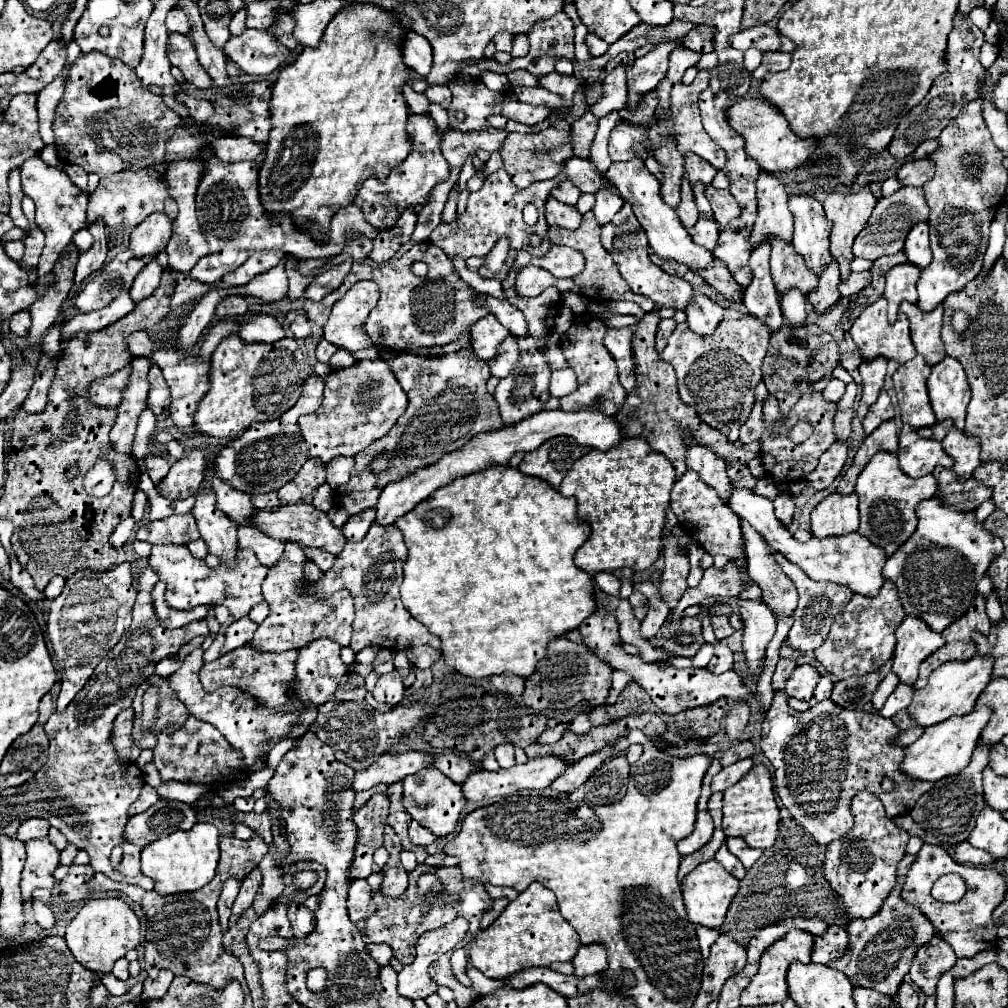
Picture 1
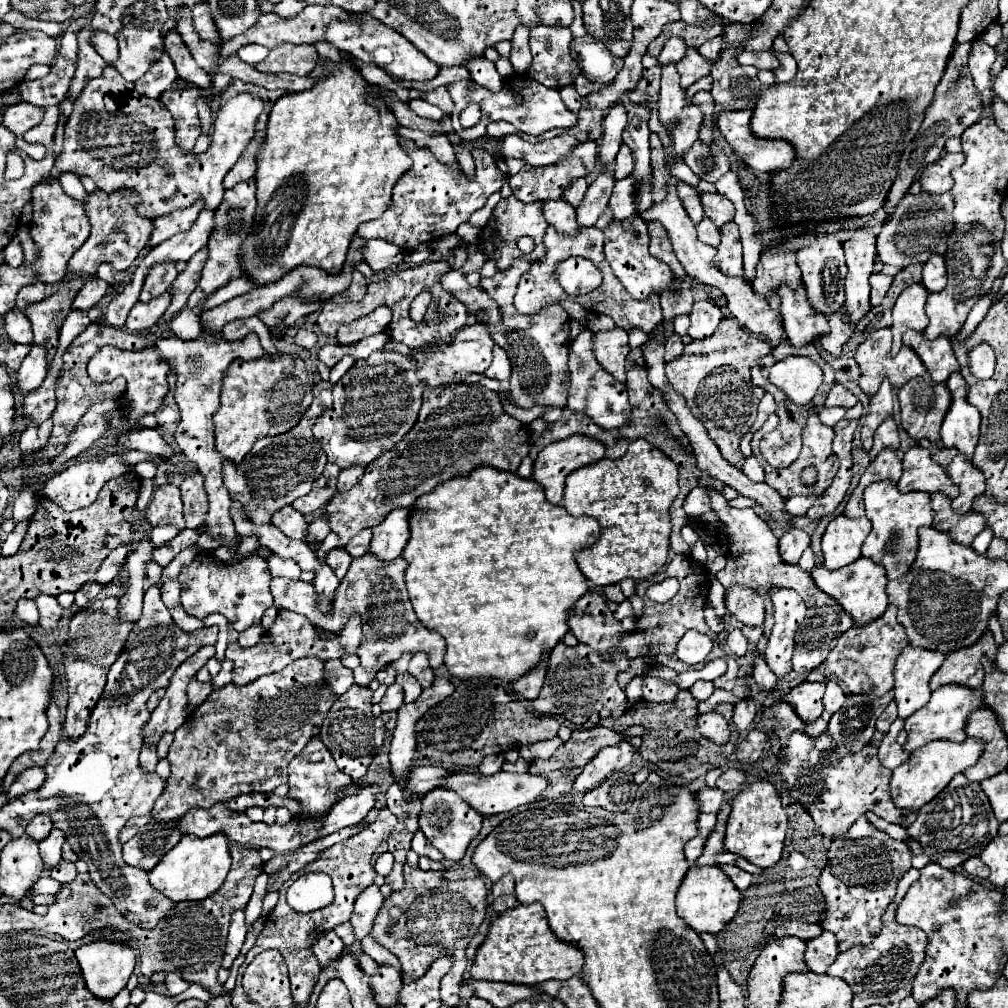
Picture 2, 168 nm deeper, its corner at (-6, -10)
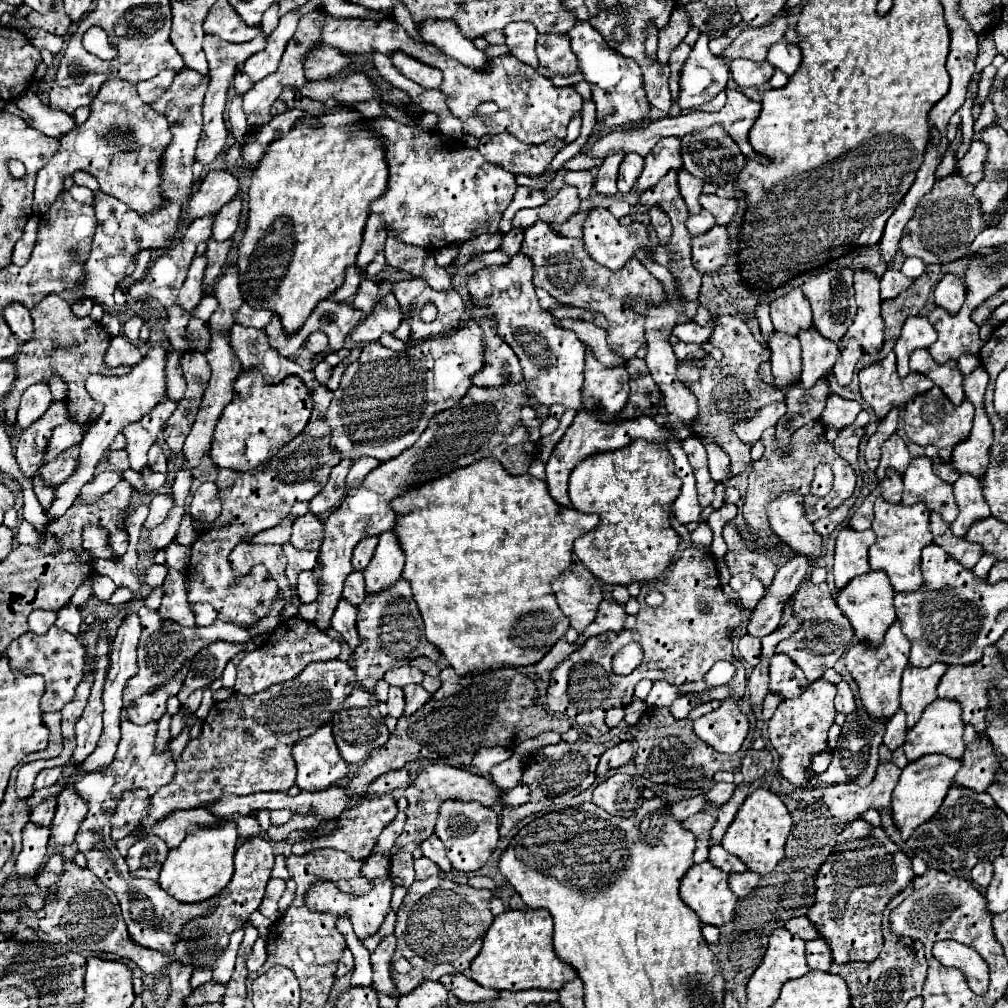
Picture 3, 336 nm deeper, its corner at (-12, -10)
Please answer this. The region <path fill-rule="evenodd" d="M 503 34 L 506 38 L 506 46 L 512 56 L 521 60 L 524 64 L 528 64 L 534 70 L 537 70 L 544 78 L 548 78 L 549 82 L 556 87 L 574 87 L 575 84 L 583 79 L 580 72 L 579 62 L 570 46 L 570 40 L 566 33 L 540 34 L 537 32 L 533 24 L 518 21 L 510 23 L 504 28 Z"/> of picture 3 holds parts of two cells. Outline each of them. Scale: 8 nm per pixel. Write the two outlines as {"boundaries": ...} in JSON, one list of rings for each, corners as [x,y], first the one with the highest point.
{"boundaries":[[[[518,21],[510,23],[504,28],[506,46],[512,56],[528,64],[534,70],[539,67],[539,59],[536,53],[538,33],[533,24]]],[[[538,33],[535,50],[539,59],[537,72],[554,86],[574,87],[583,79],[566,33]]]]}

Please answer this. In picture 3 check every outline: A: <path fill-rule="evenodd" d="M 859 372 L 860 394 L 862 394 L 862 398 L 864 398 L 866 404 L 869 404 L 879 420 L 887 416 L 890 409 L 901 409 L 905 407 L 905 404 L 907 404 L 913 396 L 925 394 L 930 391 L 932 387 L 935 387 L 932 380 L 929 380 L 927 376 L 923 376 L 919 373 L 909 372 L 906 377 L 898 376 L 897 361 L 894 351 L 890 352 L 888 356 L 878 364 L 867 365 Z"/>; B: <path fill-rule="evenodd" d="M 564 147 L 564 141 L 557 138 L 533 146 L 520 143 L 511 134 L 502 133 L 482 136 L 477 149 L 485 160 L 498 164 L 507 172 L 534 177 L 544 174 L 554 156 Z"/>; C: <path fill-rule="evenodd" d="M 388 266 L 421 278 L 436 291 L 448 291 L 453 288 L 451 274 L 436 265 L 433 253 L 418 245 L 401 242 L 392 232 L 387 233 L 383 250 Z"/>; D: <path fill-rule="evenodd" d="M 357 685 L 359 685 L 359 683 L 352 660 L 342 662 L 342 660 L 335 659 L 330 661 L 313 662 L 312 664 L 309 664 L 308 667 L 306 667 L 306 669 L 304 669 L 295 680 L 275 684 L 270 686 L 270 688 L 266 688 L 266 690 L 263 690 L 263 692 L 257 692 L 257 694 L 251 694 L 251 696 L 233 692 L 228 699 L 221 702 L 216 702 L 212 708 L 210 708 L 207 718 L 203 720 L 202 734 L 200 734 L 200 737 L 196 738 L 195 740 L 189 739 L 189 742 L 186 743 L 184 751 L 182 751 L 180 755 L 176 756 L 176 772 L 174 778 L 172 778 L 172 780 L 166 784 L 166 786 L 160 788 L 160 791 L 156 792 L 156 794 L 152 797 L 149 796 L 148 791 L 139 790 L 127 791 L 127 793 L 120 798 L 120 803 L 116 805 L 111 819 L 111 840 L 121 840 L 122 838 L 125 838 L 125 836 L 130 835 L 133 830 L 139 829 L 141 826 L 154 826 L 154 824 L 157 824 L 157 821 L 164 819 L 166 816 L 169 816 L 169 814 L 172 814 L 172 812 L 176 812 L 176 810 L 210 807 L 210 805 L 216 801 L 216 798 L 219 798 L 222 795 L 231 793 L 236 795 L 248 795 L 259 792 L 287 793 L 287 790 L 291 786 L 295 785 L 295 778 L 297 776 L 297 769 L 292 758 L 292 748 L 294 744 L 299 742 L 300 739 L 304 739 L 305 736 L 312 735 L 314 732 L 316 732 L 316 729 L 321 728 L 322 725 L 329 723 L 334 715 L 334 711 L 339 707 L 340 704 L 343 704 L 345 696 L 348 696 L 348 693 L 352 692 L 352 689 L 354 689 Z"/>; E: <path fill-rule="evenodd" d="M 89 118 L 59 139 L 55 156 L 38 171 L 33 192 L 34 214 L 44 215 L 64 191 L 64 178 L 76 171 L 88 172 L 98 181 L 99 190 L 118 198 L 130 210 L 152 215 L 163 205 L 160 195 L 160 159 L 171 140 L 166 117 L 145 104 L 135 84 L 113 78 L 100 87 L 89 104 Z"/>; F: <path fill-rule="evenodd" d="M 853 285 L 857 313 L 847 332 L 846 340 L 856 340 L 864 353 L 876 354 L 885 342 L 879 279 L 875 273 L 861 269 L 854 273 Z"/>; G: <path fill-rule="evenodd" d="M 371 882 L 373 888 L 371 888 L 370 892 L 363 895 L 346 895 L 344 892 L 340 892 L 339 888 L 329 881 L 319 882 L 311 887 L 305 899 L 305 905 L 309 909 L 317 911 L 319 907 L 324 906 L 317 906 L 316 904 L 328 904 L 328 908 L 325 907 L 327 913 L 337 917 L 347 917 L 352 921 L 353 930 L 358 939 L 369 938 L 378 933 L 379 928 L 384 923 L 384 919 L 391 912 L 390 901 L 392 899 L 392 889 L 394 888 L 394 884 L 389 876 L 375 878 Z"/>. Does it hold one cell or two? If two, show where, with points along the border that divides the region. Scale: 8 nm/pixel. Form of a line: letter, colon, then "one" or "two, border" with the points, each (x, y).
A: one
B: one
C: one
D: two, border (151, 797), (148, 802), (147, 814), (142, 820), (141, 825)
E: one
F: one
G: one

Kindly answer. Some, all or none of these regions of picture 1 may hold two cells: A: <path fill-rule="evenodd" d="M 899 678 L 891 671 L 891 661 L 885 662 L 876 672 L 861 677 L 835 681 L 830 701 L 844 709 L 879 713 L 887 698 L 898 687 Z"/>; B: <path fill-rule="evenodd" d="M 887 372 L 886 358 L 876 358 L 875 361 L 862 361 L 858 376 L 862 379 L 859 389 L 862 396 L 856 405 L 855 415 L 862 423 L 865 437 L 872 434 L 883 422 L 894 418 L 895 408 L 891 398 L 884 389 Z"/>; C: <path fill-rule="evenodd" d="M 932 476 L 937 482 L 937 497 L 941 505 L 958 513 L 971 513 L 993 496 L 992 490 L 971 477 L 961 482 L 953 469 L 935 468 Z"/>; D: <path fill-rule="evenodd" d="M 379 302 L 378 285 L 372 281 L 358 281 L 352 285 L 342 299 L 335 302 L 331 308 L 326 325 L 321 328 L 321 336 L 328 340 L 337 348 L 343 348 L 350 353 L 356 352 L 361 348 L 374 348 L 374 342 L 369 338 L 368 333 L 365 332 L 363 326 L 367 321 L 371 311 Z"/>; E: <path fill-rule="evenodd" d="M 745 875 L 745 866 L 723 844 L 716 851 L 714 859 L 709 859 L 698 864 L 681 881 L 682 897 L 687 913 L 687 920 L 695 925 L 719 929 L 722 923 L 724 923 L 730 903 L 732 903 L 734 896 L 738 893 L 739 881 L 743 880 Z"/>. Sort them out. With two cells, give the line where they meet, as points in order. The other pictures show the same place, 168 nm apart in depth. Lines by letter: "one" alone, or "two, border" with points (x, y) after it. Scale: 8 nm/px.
A: two, border (890, 670), (871, 695), (869, 705), (871, 709)
B: two, border (883, 388), (871, 406), (860, 422)
C: one
D: one
E: two, border (714, 859), (718, 860), (738, 881)

